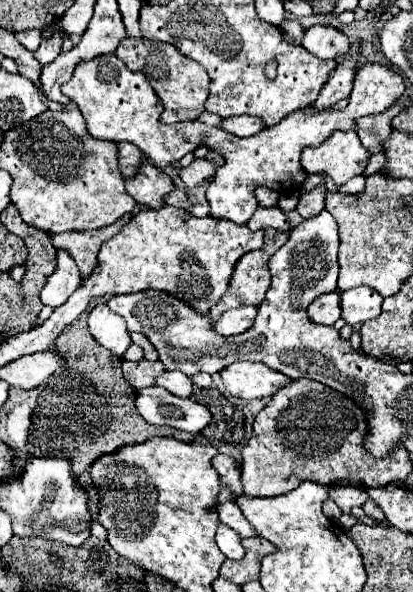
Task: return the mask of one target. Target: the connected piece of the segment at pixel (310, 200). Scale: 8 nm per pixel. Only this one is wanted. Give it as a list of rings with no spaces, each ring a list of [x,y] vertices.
[[[315,188],[311,192],[305,192],[299,198],[299,204],[295,210],[303,218],[311,218],[311,216],[317,216],[323,208],[325,208],[325,188]]]

